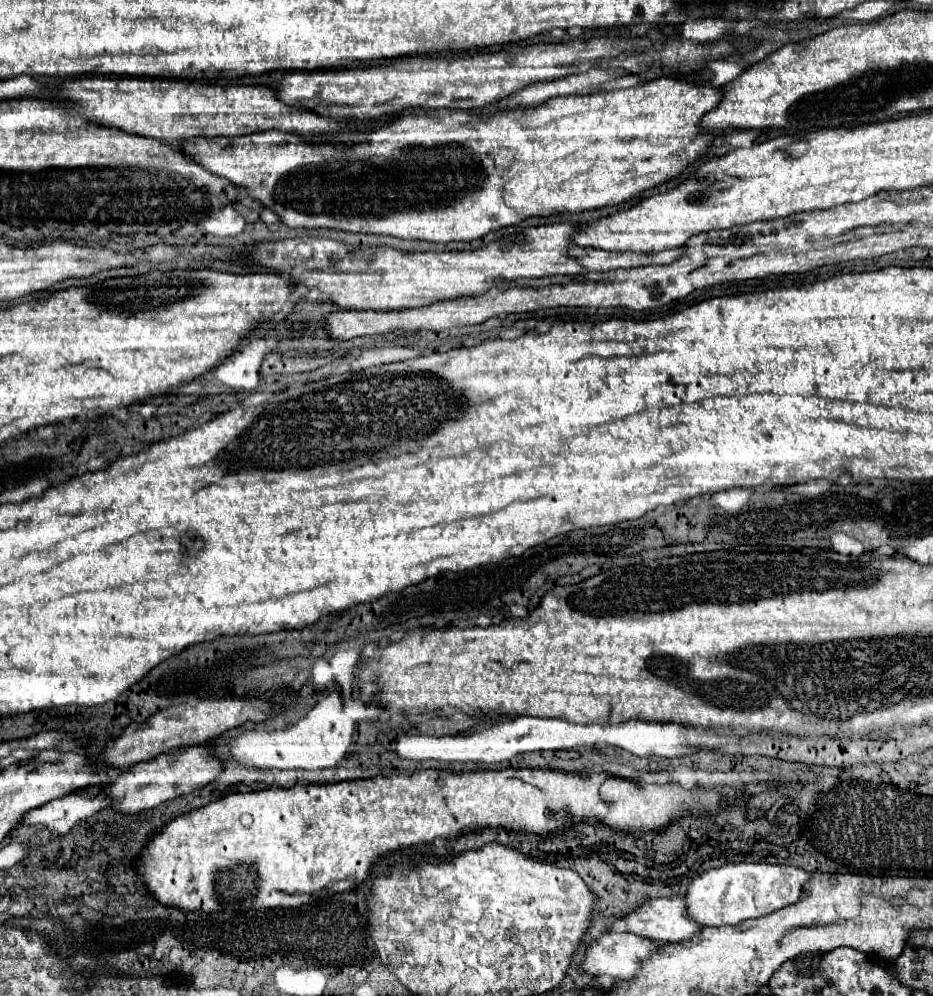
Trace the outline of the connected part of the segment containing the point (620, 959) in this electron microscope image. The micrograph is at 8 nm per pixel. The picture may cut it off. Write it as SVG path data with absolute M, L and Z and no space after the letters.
M605 932L599 940L587 944L581 972L583 976L589 976L589 980L599 976L629 978L635 976L639 960L655 950L657 944L641 936L629 932Z

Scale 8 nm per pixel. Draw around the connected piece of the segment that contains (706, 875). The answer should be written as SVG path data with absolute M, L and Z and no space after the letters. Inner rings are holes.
M735 862L725 864L719 868L709 868L703 874L695 876L689 886L687 894L683 896L687 916L703 926L733 926L741 920L767 916L783 906L795 904L801 896L801 888L811 878L811 872L801 868L783 866L783 864L751 864L751 862Z

